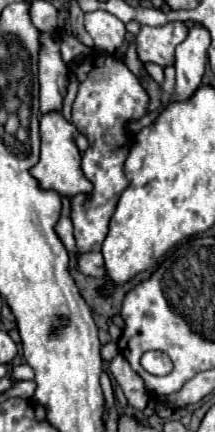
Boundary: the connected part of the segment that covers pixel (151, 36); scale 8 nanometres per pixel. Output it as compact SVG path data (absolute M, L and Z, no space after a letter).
M169 22L163 26L141 26L137 34L137 56L141 62L159 66L175 64L175 48L187 38L183 22Z

